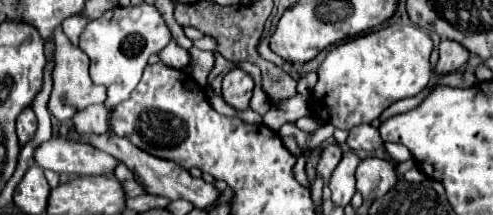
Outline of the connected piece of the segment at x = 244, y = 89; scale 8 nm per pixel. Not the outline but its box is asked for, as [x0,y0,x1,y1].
[223,68,255,110]

